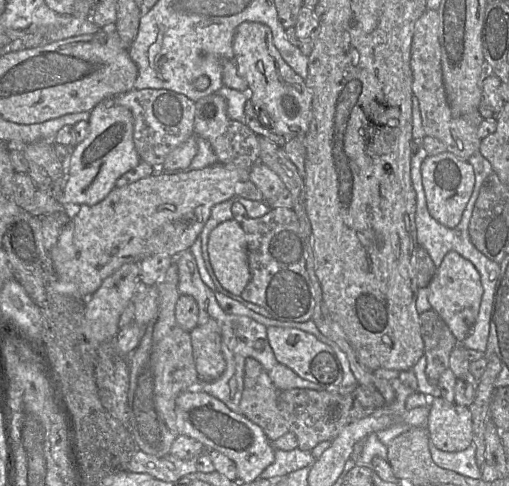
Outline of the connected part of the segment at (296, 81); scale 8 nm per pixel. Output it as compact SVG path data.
M243 22L234 33L233 52L239 74L247 82L250 89L247 97L252 102L258 119L260 111L265 111L271 119L271 129L268 130L276 135L286 137L288 141L296 136L306 136L310 125L313 95L307 87L305 79L299 76L282 58L273 43L271 29L259 22Z

